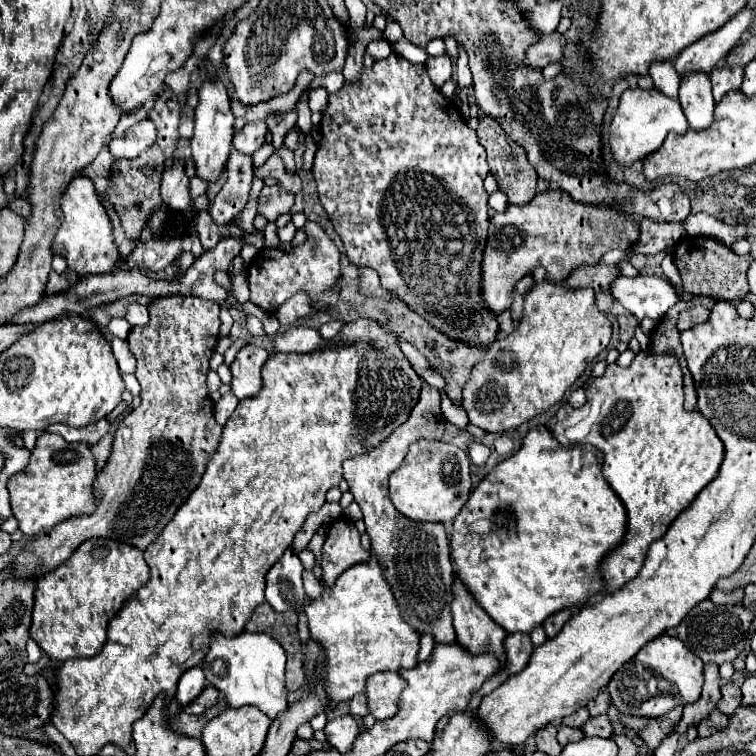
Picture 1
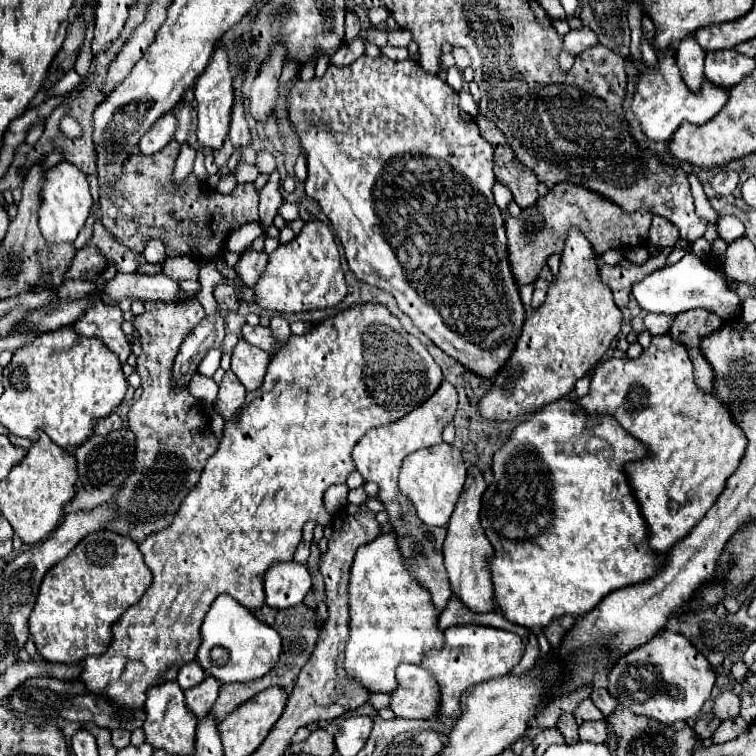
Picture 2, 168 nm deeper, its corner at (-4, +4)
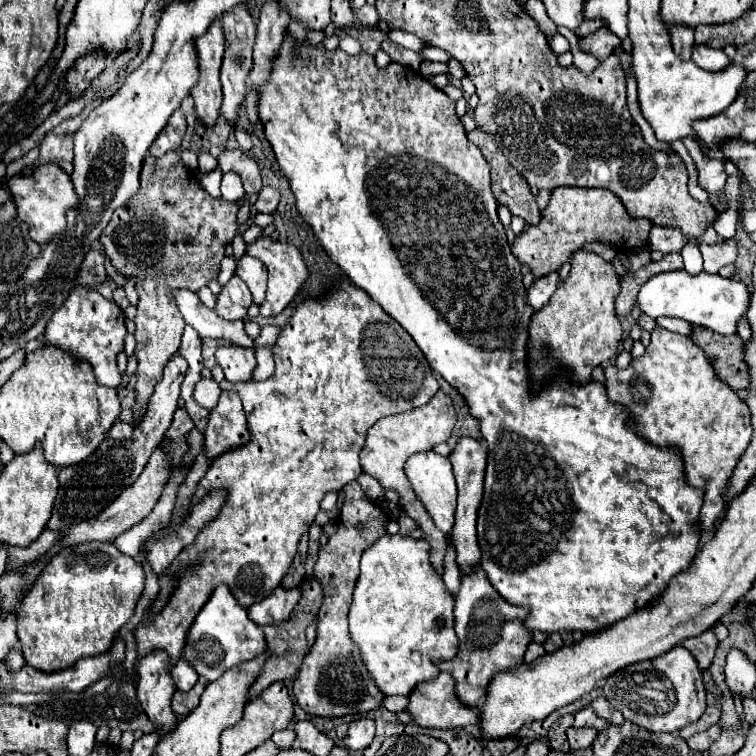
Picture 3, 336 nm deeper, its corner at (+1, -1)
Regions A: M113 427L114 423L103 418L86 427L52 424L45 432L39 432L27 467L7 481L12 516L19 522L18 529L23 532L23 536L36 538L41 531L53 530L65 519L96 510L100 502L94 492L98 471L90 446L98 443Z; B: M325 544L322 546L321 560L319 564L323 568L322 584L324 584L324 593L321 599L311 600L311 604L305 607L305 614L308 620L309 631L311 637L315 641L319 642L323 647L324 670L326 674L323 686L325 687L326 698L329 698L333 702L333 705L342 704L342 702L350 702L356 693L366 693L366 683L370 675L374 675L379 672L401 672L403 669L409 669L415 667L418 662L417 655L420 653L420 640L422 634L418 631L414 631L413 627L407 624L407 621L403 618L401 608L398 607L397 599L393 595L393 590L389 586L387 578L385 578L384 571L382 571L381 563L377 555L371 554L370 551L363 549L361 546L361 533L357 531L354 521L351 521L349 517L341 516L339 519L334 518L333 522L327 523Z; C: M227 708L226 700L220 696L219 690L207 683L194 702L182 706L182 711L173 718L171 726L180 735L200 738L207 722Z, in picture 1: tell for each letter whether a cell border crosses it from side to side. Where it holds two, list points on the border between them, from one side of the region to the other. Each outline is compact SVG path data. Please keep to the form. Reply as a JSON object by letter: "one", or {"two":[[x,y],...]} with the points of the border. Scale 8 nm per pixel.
{"A":{"two":[[45,430],[58,433],[69,442],[86,442],[89,446]]},"B":{"two":[[371,554],[367,559],[349,566],[330,587],[324,586]]},"C":{"two":[[220,696],[213,706],[206,708],[199,714],[192,714],[182,710]]}}

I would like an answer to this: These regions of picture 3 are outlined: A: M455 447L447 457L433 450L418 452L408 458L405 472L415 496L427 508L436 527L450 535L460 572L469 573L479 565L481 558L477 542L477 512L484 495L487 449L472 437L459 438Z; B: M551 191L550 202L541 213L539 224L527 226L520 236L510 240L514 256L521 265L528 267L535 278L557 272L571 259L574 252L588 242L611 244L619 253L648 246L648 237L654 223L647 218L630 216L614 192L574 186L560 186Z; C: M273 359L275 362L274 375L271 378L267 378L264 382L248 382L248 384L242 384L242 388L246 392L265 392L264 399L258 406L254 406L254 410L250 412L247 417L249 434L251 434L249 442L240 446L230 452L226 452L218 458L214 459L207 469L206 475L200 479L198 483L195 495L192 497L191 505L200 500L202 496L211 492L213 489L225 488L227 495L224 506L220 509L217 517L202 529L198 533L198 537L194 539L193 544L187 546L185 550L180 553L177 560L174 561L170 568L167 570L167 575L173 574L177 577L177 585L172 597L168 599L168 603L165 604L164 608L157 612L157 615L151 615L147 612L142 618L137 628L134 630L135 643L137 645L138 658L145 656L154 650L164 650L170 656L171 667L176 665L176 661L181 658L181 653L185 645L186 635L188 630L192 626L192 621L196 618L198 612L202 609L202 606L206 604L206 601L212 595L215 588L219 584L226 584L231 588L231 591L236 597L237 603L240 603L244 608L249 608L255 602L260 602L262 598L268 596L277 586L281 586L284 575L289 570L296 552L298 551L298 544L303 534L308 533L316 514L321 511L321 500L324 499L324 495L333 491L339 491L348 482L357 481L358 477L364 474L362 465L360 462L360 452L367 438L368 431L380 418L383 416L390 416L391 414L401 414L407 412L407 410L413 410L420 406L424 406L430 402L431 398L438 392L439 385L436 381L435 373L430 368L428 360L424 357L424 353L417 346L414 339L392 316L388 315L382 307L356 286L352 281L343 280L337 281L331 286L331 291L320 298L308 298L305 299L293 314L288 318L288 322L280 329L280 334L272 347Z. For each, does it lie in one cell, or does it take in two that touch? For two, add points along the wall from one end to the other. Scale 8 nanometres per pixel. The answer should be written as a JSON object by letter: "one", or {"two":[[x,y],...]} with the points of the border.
{"A":{"two":[[447,457],[456,486],[454,521],[449,534]]},"B":"one","C":"one"}

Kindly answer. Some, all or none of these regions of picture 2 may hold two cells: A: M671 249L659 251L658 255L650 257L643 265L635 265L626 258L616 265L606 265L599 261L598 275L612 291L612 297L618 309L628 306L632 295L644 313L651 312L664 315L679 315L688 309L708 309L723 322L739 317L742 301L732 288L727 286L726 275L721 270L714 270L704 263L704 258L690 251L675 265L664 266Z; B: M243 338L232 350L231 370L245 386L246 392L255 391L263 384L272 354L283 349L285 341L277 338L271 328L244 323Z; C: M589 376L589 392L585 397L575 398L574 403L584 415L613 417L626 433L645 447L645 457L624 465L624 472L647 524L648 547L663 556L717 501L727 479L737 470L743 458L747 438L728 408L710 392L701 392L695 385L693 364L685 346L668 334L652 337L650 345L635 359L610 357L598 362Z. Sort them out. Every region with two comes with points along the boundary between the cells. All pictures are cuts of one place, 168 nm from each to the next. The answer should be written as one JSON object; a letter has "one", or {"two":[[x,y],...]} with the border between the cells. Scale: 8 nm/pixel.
{"A":{"two":[[664,266],[657,268],[636,282],[629,289],[631,294]]},"B":{"two":[[243,338],[257,346],[271,354]]},"C":"one"}

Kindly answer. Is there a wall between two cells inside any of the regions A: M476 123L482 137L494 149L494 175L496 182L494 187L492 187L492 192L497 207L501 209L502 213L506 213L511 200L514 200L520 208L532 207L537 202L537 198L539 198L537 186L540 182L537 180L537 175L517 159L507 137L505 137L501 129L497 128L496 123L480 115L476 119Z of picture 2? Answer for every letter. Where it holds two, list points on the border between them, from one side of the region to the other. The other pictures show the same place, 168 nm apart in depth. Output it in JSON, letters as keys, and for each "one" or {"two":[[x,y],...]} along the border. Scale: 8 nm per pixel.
{"A":{"two":[[496,181],[501,182],[510,191],[512,199]]}}

